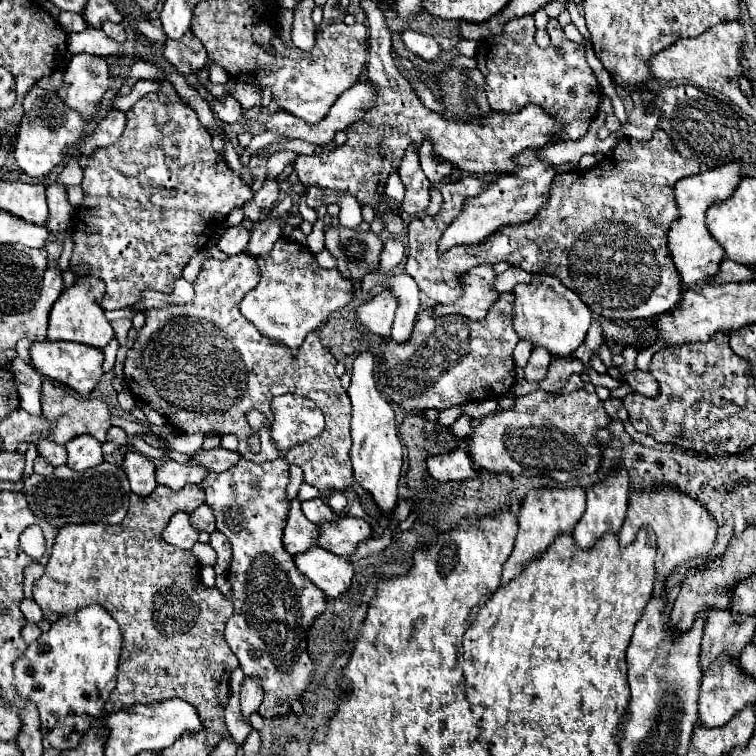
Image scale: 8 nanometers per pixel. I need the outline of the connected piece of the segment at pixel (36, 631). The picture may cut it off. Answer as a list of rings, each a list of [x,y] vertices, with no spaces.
[[[27,622],[27,624],[23,626],[23,630],[21,630],[21,636],[23,636],[25,644],[31,644],[33,640],[37,640],[37,638],[41,636],[41,628],[39,628],[39,624]]]

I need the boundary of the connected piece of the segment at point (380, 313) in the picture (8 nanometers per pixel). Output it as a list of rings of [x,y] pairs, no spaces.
[[[385,292],[377,294],[371,302],[361,304],[357,308],[357,316],[361,320],[361,324],[365,324],[371,332],[379,334],[379,336],[389,336],[391,332],[391,324],[395,318],[395,310],[397,310],[397,300]]]

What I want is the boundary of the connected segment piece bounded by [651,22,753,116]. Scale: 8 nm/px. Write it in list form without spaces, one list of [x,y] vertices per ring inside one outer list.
[[[723,22],[699,34],[697,38],[681,38],[669,48],[665,48],[663,52],[655,54],[655,58],[651,60],[651,74],[669,82],[683,82],[683,84],[695,84],[699,88],[713,88],[725,94],[727,98],[731,98],[743,112],[751,116],[753,106],[749,104],[747,96],[741,92],[737,84],[739,78],[743,76],[743,70],[741,70],[743,40],[745,40],[743,26],[739,22]]]

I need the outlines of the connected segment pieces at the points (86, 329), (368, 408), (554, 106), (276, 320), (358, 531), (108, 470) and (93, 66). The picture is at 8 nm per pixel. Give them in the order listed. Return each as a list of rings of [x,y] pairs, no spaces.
[[[91,274],[77,278],[71,286],[67,286],[51,308],[49,340],[69,340],[69,342],[89,344],[95,348],[105,348],[109,344],[109,340],[113,338],[113,328],[111,328],[109,320],[105,318],[105,310],[101,308],[103,296],[105,296],[103,280],[99,280]]]
[[[363,350],[361,354],[355,356],[353,370],[351,370],[351,386],[349,386],[349,398],[353,404],[353,418],[351,418],[351,438],[353,438],[353,448],[349,452],[351,464],[353,464],[353,474],[355,480],[373,494],[373,500],[377,506],[391,516],[393,508],[397,506],[397,482],[401,476],[403,468],[403,446],[401,438],[397,432],[397,420],[393,406],[383,400],[375,386],[375,364],[377,358],[369,352]]]
[[[521,16],[519,20],[511,20],[501,36],[489,36],[479,42],[475,60],[477,68],[487,78],[487,100],[491,108],[499,112],[519,112],[529,102],[539,104],[565,126],[559,140],[579,140],[587,134],[599,108],[601,90],[597,76],[585,60],[585,48],[567,40],[563,26],[555,18],[547,24],[547,32],[551,36],[547,50],[541,50],[535,44],[535,32],[533,16]]]
[[[283,236],[275,242],[271,252],[259,256],[257,264],[261,268],[261,280],[241,300],[241,314],[255,324],[263,336],[289,348],[303,344],[309,332],[325,324],[331,312],[347,306],[353,298],[353,284],[347,278],[339,276],[337,270],[321,268],[307,246]]]
[[[341,516],[339,524],[321,524],[323,532],[323,546],[325,550],[331,550],[337,556],[351,556],[355,554],[357,546],[361,542],[367,542],[373,538],[373,528],[361,520],[351,516]]]
[[[101,462],[95,468],[77,472],[69,466],[59,466],[51,476],[31,474],[23,480],[23,494],[29,502],[29,508],[37,518],[49,522],[51,526],[79,524],[79,522],[105,522],[119,524],[129,506],[129,480],[121,466]]]
[[[75,54],[65,68],[65,84],[57,92],[67,106],[83,112],[87,120],[97,114],[101,98],[109,90],[109,68],[105,58]]]

